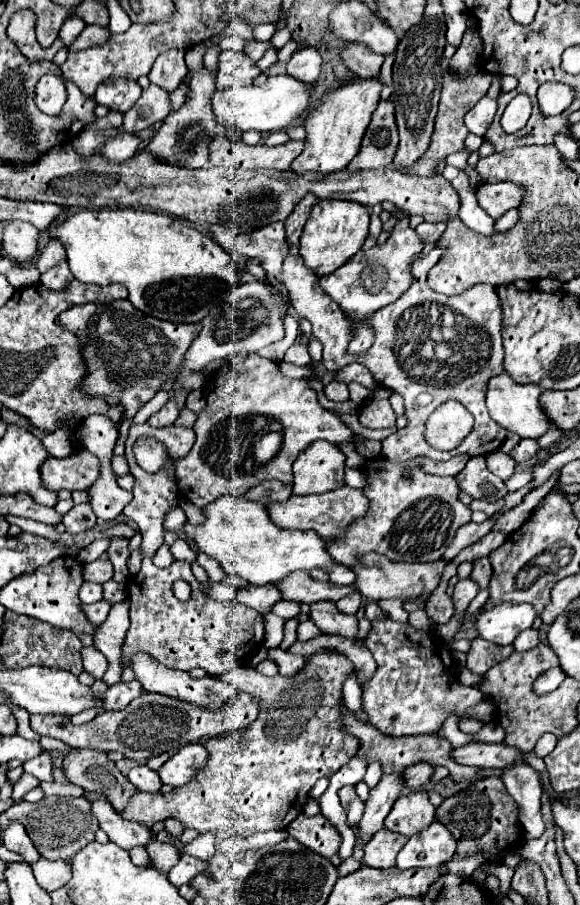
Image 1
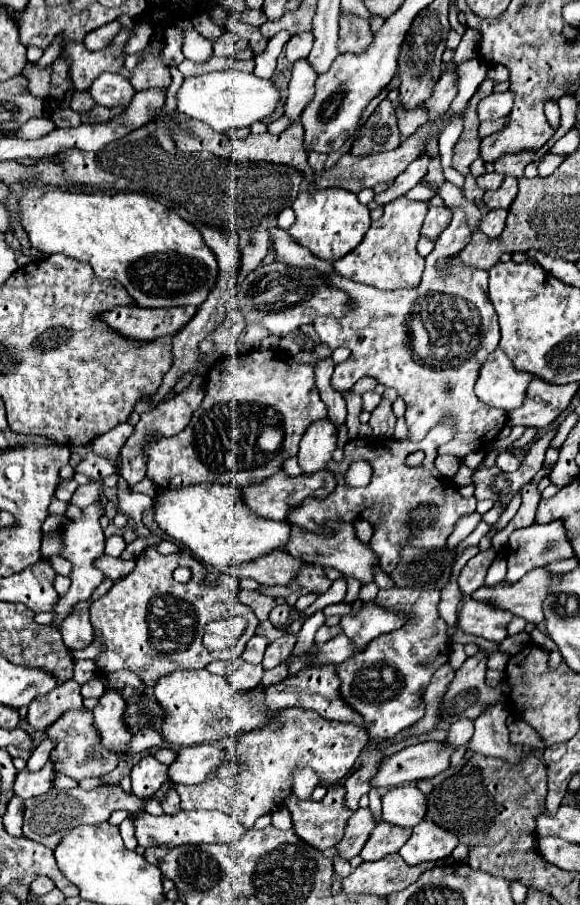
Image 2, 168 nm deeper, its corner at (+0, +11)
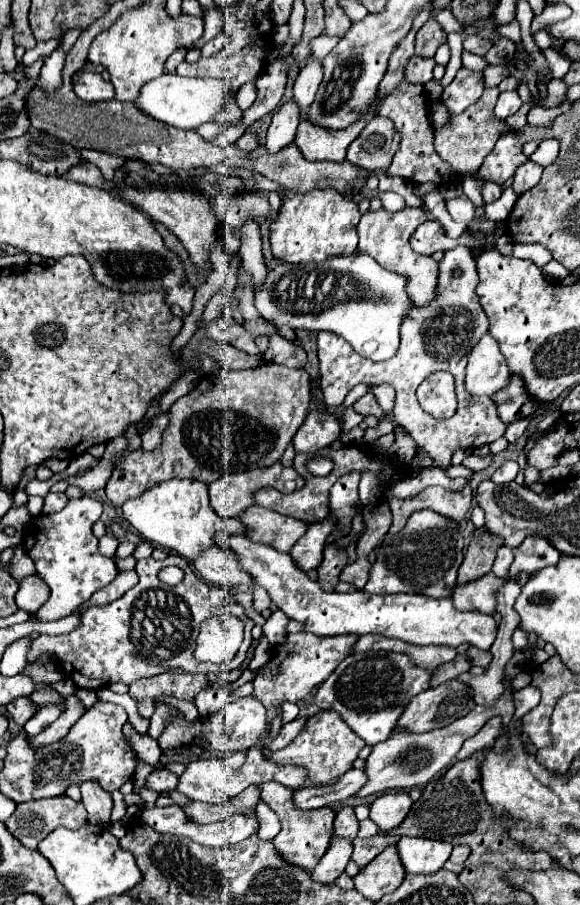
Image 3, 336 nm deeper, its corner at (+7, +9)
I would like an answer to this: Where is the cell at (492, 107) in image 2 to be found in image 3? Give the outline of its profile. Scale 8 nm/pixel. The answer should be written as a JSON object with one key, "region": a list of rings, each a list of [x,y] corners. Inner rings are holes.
{"region":[[[504,91],[504,93],[500,93],[500,97],[496,101],[494,115],[496,115],[496,119],[506,119],[506,117],[514,115],[520,109],[520,105],[522,105],[522,101],[516,91]]]}

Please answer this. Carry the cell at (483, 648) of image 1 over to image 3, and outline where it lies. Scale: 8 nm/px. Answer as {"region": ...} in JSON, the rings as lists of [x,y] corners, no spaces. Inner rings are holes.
{"region":[[[456,677],[452,681],[446,681],[434,689],[422,691],[416,697],[412,697],[398,721],[398,727],[406,727],[410,733],[424,733],[424,731],[440,729],[440,727],[446,727],[446,725],[454,723],[456,719],[468,715],[474,707],[476,707],[476,703],[472,699],[472,689],[468,689],[466,683],[460,683],[460,679]]]}

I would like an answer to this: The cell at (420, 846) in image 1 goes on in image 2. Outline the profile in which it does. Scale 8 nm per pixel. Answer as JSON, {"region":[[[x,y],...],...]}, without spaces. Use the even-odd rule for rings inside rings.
{"region":[[[421,821],[413,827],[411,839],[399,849],[399,855],[407,865],[419,865],[427,861],[439,861],[451,855],[451,851],[459,845],[459,839],[439,825],[431,825],[429,821]]]}

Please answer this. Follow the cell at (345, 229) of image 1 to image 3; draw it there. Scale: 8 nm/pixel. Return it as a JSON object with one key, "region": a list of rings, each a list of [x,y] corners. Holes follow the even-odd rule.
{"region":[[[314,189],[308,193],[292,193],[284,191],[286,199],[282,201],[280,213],[270,223],[270,245],[272,255],[280,261],[288,263],[322,263],[324,259],[332,259],[332,255],[352,255],[358,245],[358,221],[360,211],[354,199],[342,197],[336,189]]]}

